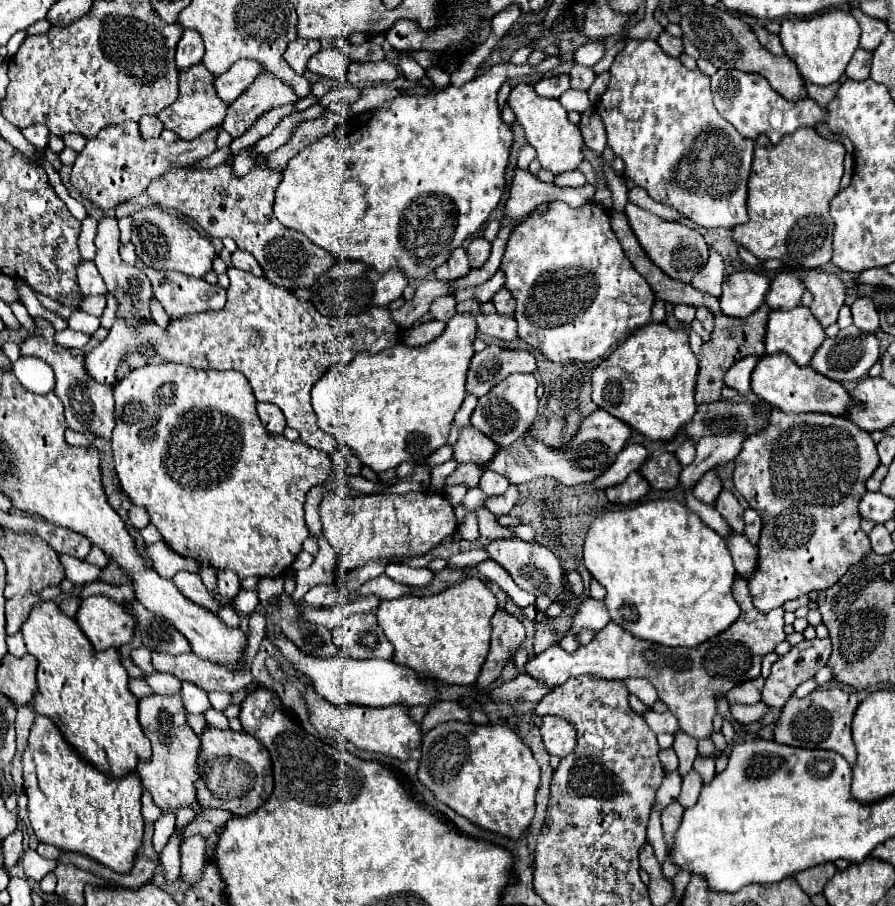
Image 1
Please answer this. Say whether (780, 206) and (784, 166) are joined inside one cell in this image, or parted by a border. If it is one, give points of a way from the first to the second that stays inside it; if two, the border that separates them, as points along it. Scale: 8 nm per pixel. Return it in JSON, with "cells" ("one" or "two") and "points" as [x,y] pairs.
{"cells":"one","points":[[778,186]]}

